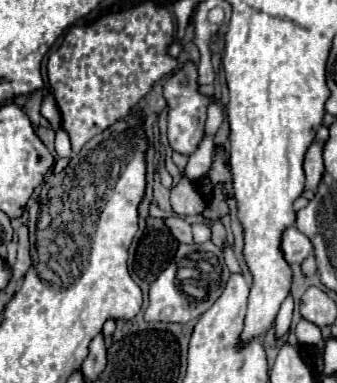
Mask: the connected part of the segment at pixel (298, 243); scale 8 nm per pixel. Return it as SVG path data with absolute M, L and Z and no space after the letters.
M289 227L283 233L283 241L281 241L281 249L285 253L287 263L301 263L305 257L309 257L313 253L313 245L307 239L307 235L303 235L297 227Z

